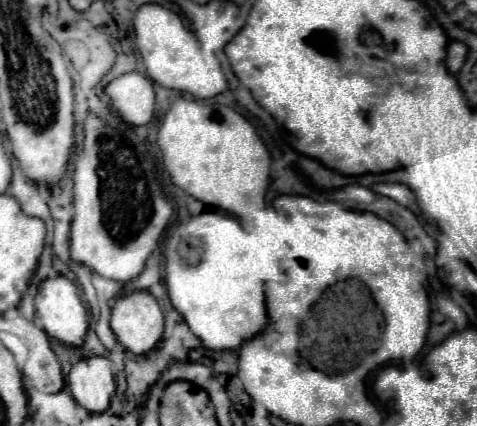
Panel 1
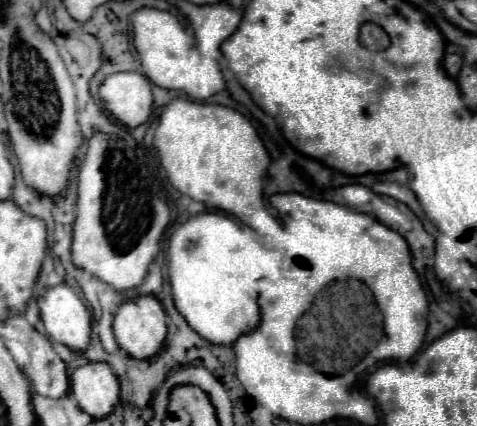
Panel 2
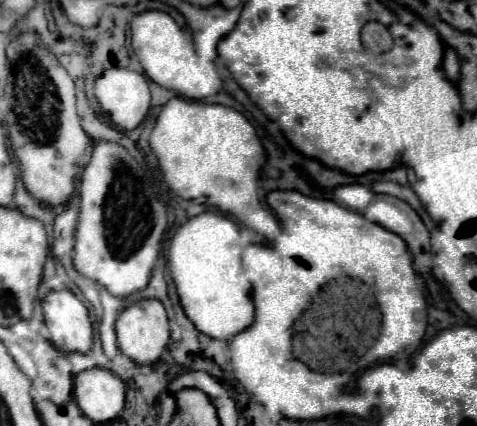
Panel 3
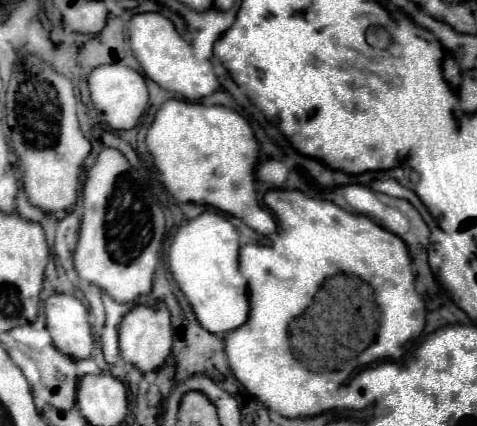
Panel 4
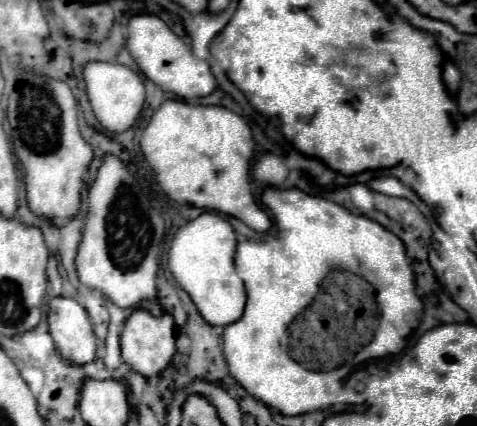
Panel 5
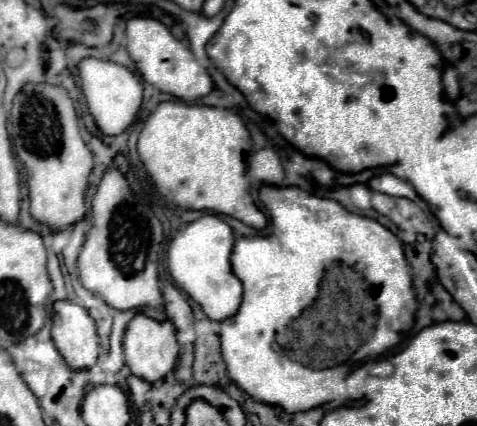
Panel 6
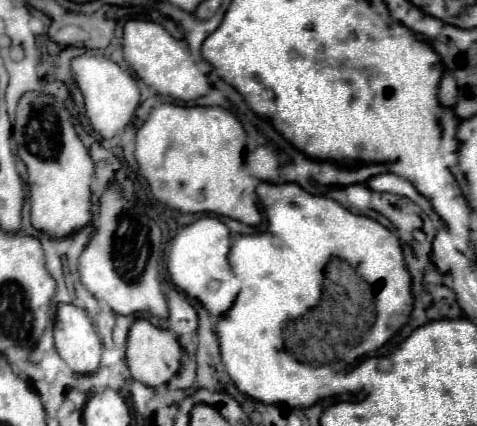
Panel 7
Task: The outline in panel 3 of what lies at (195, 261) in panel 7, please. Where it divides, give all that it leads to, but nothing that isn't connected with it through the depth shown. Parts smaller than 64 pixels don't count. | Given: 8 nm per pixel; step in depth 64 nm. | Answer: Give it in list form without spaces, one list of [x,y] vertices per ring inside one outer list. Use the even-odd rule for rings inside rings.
[[[202,212],[194,218],[190,218],[186,224],[182,224],[176,230],[176,234],[170,240],[168,266],[170,266],[172,280],[176,284],[176,292],[178,292],[182,310],[202,334],[206,334],[214,340],[230,340],[236,334],[244,332],[254,322],[252,286],[250,286],[250,280],[246,278],[246,272],[242,268],[244,248],[246,246],[240,238],[240,228],[224,214],[216,214],[216,212]]]

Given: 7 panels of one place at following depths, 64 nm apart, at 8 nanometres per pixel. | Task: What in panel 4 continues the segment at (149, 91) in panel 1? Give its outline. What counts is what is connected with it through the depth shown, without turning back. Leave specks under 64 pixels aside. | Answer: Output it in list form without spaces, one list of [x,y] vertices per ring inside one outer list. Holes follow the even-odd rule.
[[[122,64],[98,66],[96,70],[92,70],[88,84],[90,84],[90,96],[92,96],[96,110],[102,114],[102,120],[112,130],[130,130],[138,124],[140,116],[144,114],[148,106],[148,88],[146,88],[146,80],[142,74]]]

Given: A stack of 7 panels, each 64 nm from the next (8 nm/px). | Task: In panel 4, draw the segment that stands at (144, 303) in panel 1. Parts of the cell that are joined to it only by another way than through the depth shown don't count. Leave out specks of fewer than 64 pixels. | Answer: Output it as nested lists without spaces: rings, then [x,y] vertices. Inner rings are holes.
[[[156,302],[156,306],[134,306],[120,322],[118,340],[120,340],[120,354],[126,362],[134,364],[138,370],[154,370],[158,368],[172,350],[172,326],[170,326],[170,312],[164,302]]]

